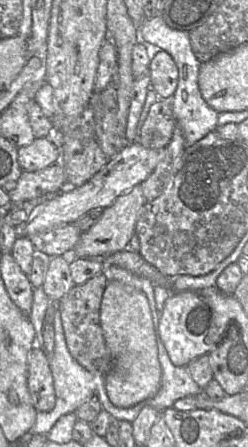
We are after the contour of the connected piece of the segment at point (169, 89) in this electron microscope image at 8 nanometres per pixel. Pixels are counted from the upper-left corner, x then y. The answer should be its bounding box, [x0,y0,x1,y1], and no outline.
[149,50,179,100]

